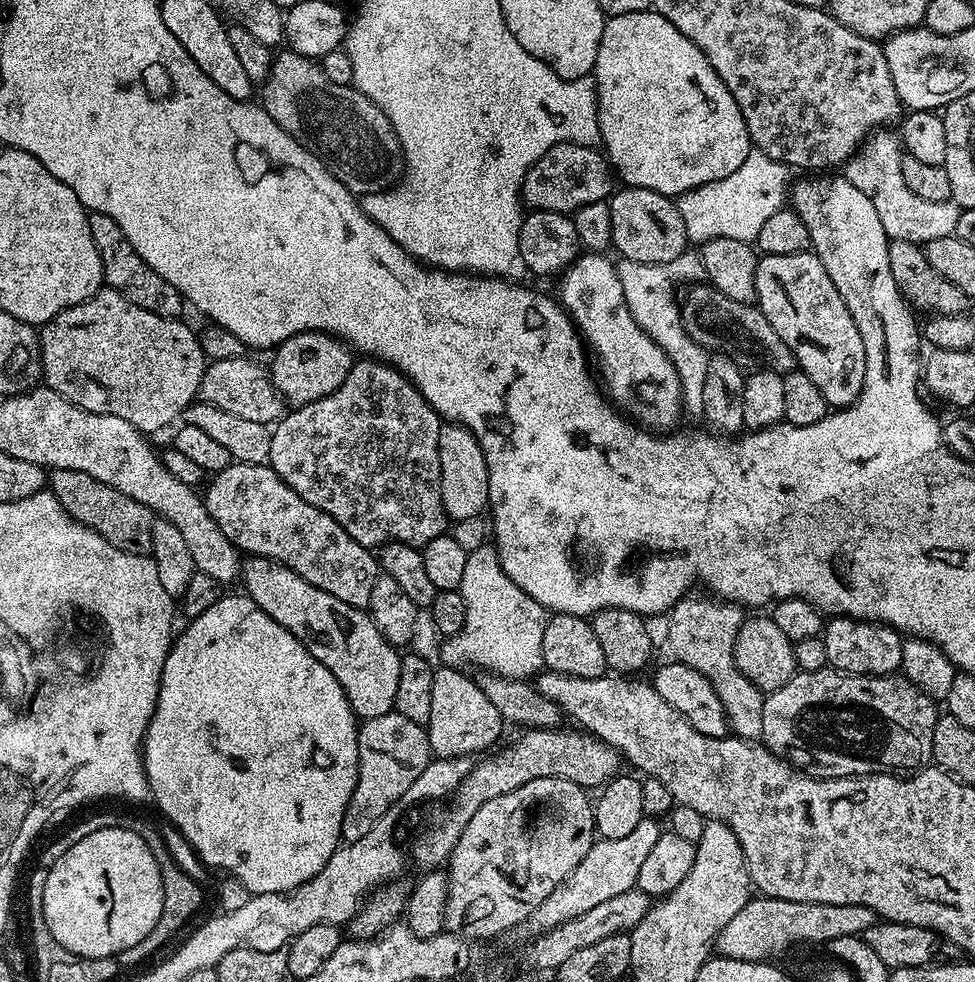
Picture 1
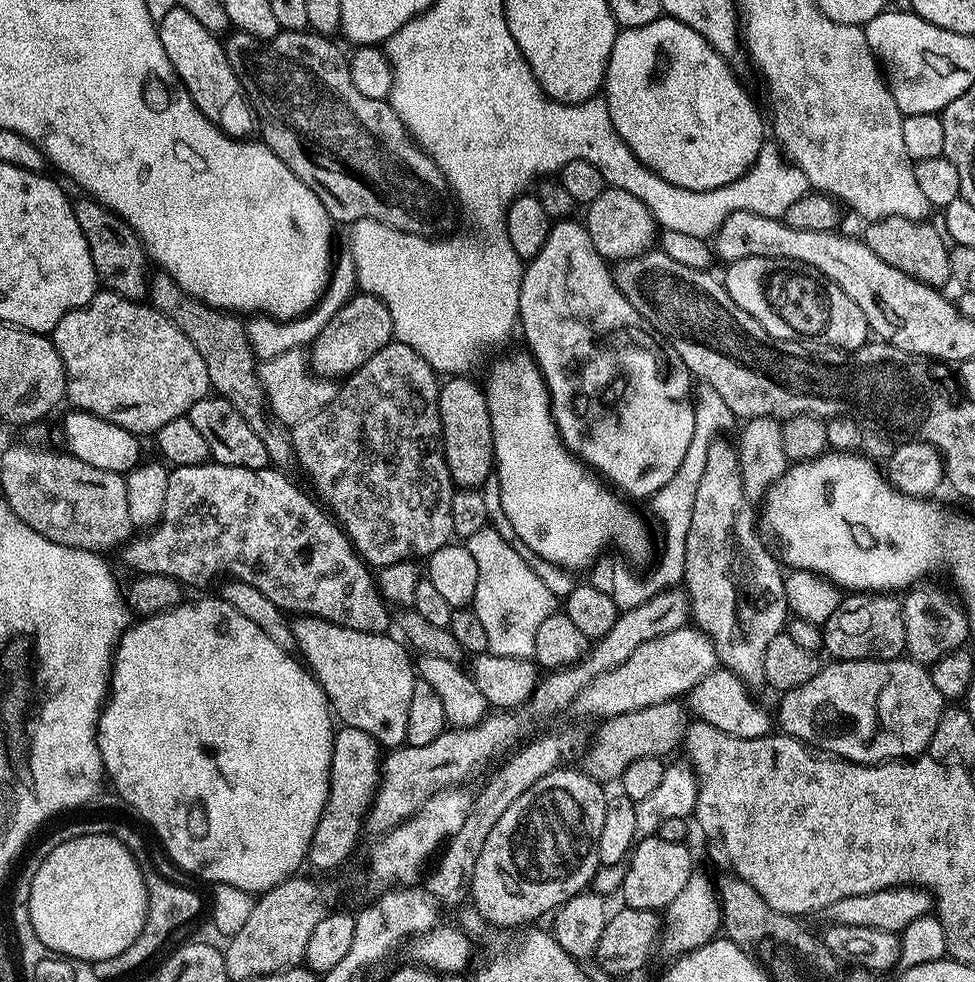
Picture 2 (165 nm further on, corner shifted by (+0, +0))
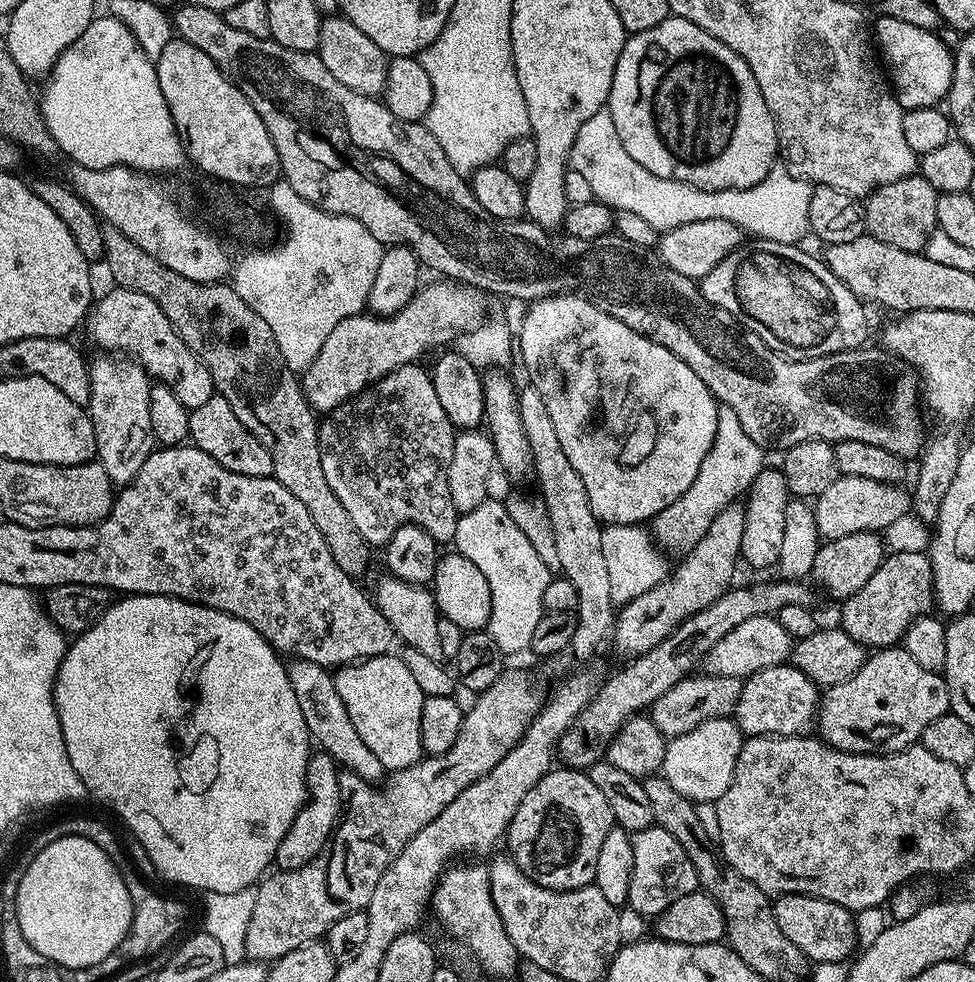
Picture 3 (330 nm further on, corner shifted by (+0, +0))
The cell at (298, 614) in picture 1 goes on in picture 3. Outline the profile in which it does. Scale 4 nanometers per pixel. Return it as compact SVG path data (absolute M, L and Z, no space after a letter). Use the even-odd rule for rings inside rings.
M396 654L371 656L354 664L345 664L335 669L332 681L342 697L346 711L350 714L350 722L354 722L354 730L366 742L367 748L374 753L374 758L382 762L389 773L409 768L418 763L425 755L420 731L422 730L422 702L424 692L418 686L418 681L410 675L406 662Z

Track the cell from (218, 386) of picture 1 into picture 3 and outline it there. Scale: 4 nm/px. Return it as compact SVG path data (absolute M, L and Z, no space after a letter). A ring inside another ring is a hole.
M437 279L437 284L425 283L417 291L410 302L402 310L398 310L392 316L374 316L361 314L359 316L347 316L334 326L330 338L322 342L322 348L318 354L303 369L299 377L299 384L304 391L304 397L308 400L309 408L320 414L327 414L335 410L339 404L345 404L353 396L363 392L365 388L390 374L398 366L410 364L421 359L420 355L438 344L457 337L460 333L477 327L484 317L483 293L478 288L470 288L467 284L449 282L447 279Z

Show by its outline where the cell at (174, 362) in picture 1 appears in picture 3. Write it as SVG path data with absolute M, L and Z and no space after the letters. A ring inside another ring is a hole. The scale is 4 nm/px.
M113 287L111 291L93 303L86 317L88 336L100 347L97 349L135 360L153 381L165 384L176 395L178 402L190 410L210 402L214 395L210 370L188 349L186 342L182 342L170 318L162 314L158 302L134 290Z

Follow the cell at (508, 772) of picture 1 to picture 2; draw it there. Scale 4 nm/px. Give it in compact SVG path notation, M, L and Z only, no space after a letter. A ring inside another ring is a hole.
M679 699L658 702L654 706L646 706L642 710L630 710L626 714L607 717L604 724L591 737L590 743L583 753L583 771L594 780L601 782L619 781L620 776L630 766L630 762L638 762L638 758L668 758L672 751L681 747L684 731L690 723L690 713Z

